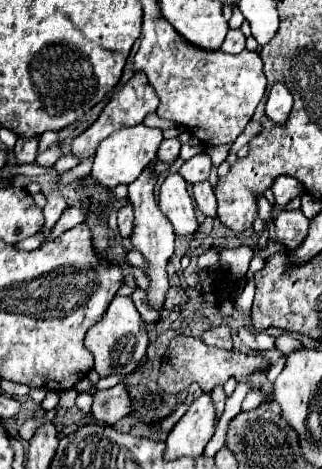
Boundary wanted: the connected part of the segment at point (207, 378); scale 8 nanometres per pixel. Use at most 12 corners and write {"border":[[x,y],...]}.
{"border":[[181,334],[167,346],[157,382],[169,394],[203,392],[229,376],[267,392],[263,356],[213,348]]}

